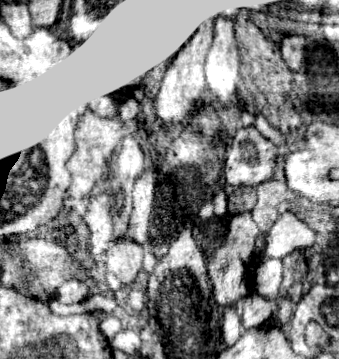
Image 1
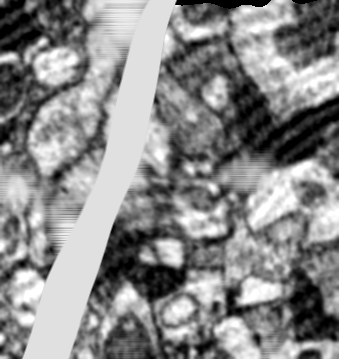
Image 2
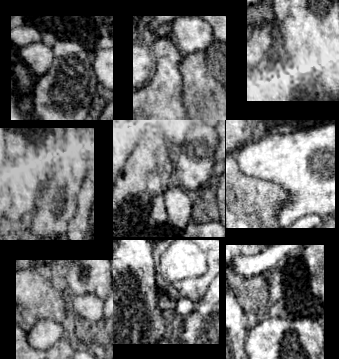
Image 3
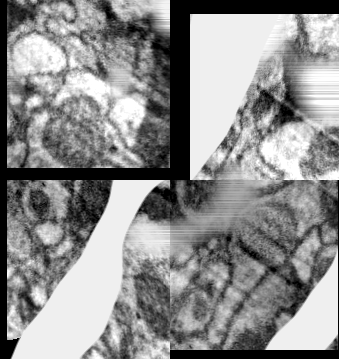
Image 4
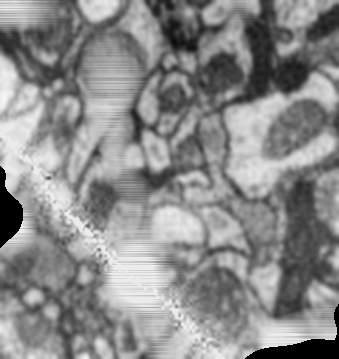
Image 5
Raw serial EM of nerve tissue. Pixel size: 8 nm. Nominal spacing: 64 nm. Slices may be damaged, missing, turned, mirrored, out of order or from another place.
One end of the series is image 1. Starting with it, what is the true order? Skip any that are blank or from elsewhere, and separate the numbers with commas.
1, 2, 3, 4, 5

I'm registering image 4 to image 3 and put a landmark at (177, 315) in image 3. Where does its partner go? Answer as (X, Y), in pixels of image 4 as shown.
(32, 110)

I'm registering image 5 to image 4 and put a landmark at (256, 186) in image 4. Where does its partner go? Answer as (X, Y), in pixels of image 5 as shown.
(97, 21)

